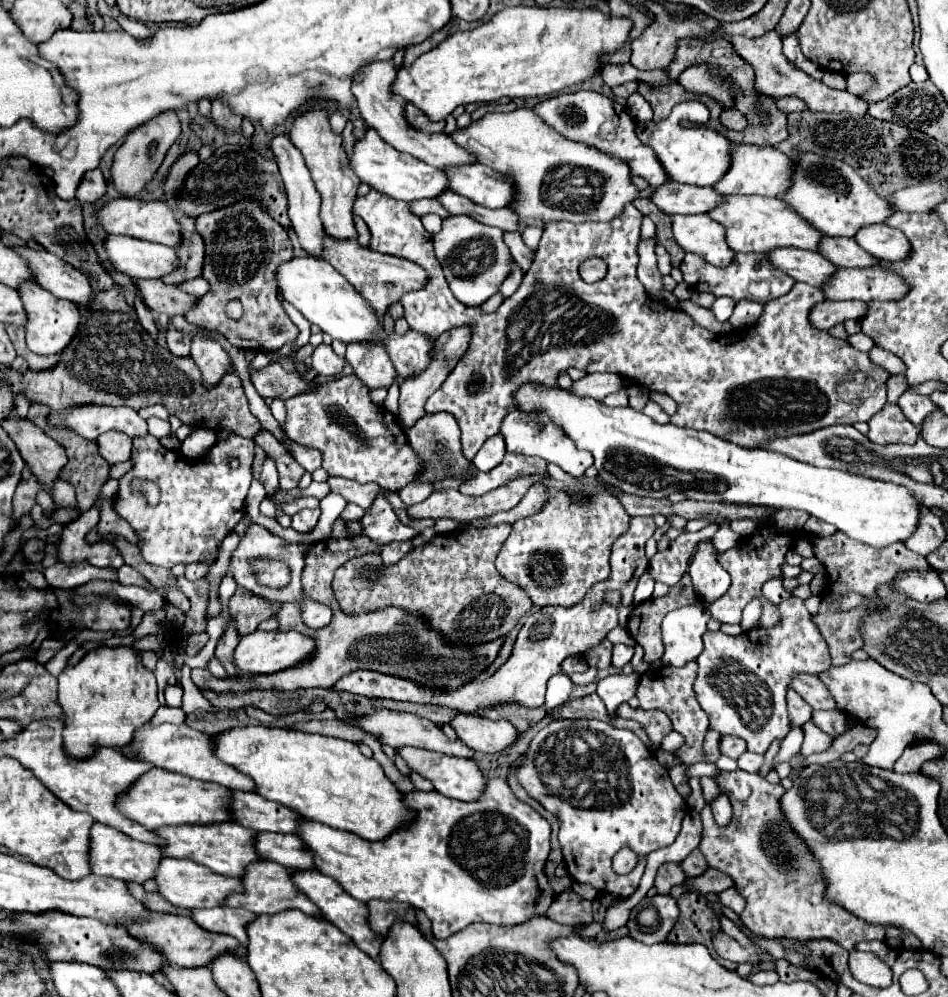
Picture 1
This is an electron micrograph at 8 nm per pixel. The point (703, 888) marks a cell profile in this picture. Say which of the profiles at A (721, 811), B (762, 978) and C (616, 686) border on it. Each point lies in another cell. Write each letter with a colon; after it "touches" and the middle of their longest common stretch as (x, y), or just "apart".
A: apart
B: apart
C: apart

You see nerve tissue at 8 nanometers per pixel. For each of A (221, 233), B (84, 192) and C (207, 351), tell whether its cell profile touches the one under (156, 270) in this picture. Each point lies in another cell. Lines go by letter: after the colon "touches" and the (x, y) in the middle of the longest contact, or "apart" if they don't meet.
A: apart
B: apart
C: apart

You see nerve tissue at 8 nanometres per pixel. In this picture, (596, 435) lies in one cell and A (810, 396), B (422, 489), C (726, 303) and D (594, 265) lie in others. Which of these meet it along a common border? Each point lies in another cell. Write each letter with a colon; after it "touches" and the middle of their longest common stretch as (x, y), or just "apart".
A: touches (716, 435)
B: apart
C: apart
D: apart

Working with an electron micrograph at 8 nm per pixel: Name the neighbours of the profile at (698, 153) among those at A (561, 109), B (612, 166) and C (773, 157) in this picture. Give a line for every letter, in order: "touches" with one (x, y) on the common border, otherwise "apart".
A: touches (652, 150)
B: apart
C: touches (728, 165)

